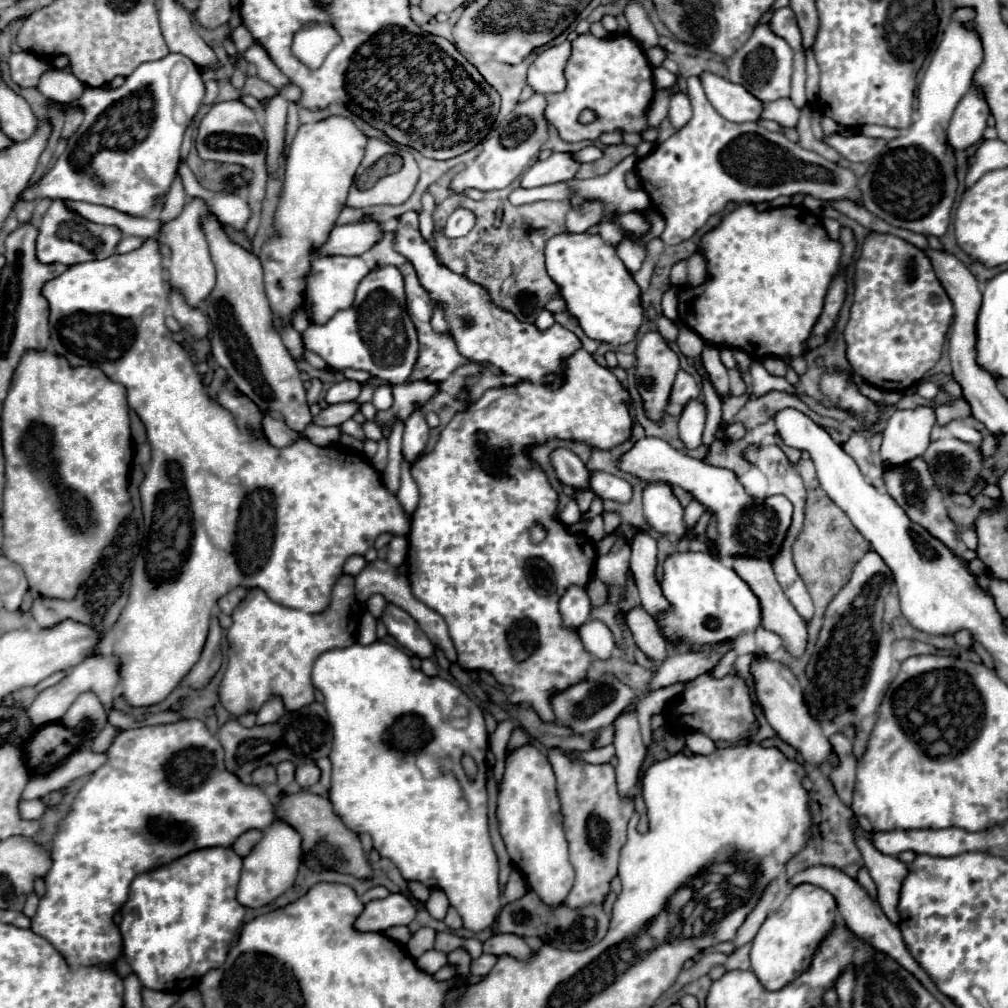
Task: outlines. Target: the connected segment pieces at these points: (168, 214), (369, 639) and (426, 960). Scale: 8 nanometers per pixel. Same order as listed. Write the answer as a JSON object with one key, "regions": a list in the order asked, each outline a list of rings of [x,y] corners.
{"regions":[[[[175,178],[171,190],[167,192],[165,196],[165,204],[163,204],[163,210],[159,212],[159,220],[167,222],[167,220],[173,220],[185,206],[187,202],[187,194],[183,190],[183,184],[181,184],[181,178]]],[[[369,612],[364,613],[358,627],[357,642],[359,644],[373,644],[377,640],[375,624],[377,620],[373,618],[373,615]]],[[[429,950],[429,952],[421,954],[421,958],[417,958],[415,964],[419,966],[419,970],[423,970],[427,974],[435,974],[439,968],[443,968],[447,964],[447,954],[439,952],[439,950]]]]}

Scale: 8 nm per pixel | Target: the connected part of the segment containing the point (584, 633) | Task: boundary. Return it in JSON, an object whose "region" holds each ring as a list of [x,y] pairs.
{"region":[[[599,620],[583,624],[579,628],[579,638],[585,650],[599,660],[607,660],[615,652],[615,638],[613,632]]]}

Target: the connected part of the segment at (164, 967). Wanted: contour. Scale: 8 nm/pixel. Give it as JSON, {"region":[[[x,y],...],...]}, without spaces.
{"region":[[[205,848],[157,870],[139,874],[133,880],[119,928],[123,934],[125,958],[145,988],[183,994],[185,990],[191,990],[203,974],[223,966],[229,952],[227,948],[245,916],[245,908],[235,898],[239,872],[241,858],[231,848]]]}

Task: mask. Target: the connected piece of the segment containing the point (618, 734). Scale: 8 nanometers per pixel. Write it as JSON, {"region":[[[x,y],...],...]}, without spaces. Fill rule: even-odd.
{"region":[[[637,712],[623,714],[615,720],[615,742],[619,764],[615,766],[617,790],[621,798],[631,798],[631,790],[639,782],[639,770],[647,756],[647,746],[641,742]]]}

